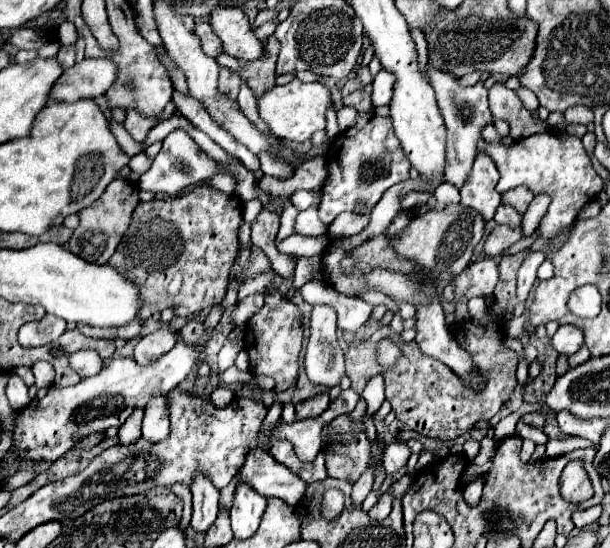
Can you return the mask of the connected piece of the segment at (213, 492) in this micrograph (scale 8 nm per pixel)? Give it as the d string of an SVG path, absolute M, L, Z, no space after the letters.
M198 472L192 478L190 492L192 492L192 522L190 522L190 526L196 532L206 532L210 528L210 524L216 520L220 492L216 486L212 486L210 478L206 478L206 474L202 474L202 472Z

